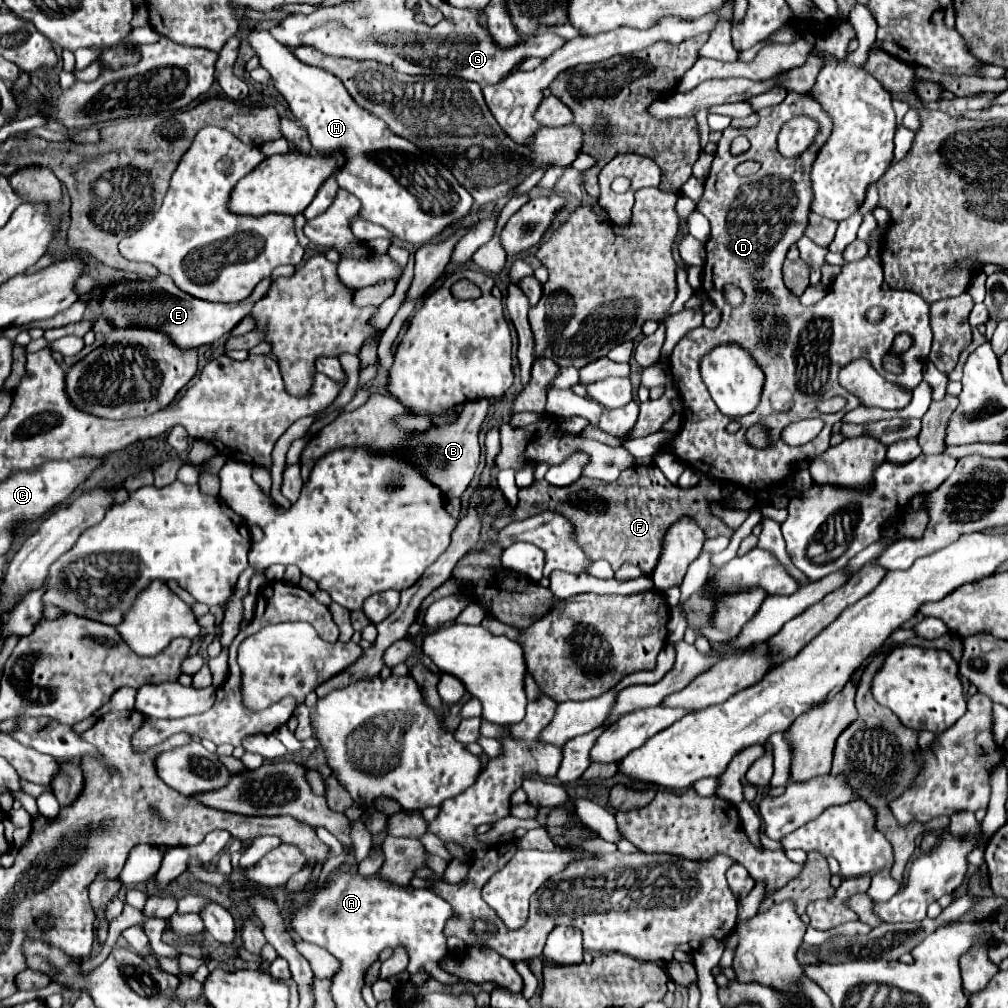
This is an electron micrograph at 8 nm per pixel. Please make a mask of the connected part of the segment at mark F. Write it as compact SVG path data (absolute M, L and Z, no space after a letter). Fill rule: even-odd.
M635 465L621 471L621 477L615 483L581 477L579 483L571 487L551 487L545 479L535 481L531 487L519 491L517 507L505 515L499 515L493 527L501 529L503 525L511 523L511 519L527 519L543 511L559 511L567 515L571 523L579 523L579 527L575 527L575 535L579 535L579 547L583 547L583 553L591 561L605 559L611 563L613 571L625 563L631 563L641 567L645 573L651 573L657 563L665 531L681 515L695 517L695 521L705 529L707 537L731 537L735 533L735 529L723 523L723 519L715 519L711 511L707 511L707 503L711 503L711 499L723 507L719 481L709 479L707 475L703 475L695 487L681 489L671 485L657 465Z

